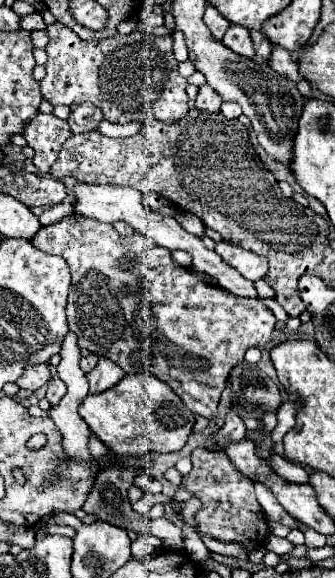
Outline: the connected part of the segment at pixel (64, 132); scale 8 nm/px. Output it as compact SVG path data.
M38 112L24 126L22 136L26 138L28 146L34 148L34 165L40 173L47 174L50 166L56 161L58 150L72 136L72 130L68 126L68 120L62 120L52 112Z

